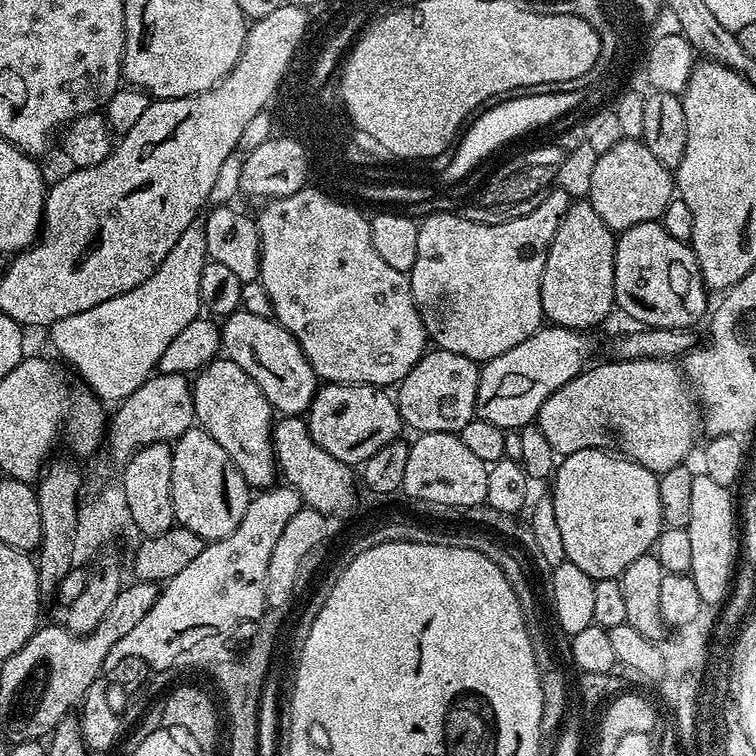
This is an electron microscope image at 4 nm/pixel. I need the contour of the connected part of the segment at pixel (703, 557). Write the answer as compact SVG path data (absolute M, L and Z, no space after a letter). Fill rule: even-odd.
M694 475L692 508L687 529L690 534L690 566L694 586L698 586L701 605L723 605L733 585L734 569L738 564L738 512L732 509L733 493L718 486L714 478Z

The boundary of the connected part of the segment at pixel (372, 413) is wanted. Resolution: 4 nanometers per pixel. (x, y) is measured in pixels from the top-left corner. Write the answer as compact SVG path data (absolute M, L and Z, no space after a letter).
M325 383L323 386L317 387L316 396L306 413L308 433L312 435L314 442L318 442L318 446L322 450L326 450L326 454L338 458L349 466L363 465L365 460L368 460L374 454L378 454L378 450L382 450L382 446L386 446L401 435L400 412L395 406L393 397L389 393L387 396L384 392L387 391L375 384Z

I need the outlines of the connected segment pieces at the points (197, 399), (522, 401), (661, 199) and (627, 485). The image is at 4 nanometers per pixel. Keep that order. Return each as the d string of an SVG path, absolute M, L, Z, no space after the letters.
M217 358L200 369L192 384L192 401L199 427L210 433L214 442L230 454L249 489L267 490L278 476L276 452L272 448L274 409L262 390L233 360Z
M544 326L526 338L526 342L518 342L518 346L506 350L506 354L498 354L487 361L480 368L476 416L505 430L531 425L540 413L542 402L585 367L588 344L580 336L583 335L579 331L570 328Z
M619 140L610 150L599 153L596 157L594 174L590 177L590 190L586 197L588 203L594 206L598 218L606 222L613 233L625 232L630 226L638 226L642 222L659 221L664 215L666 206L674 198L674 176L670 168L664 165L650 152L640 140Z
M587 448L563 457L554 473L555 480L550 495L558 518L558 530L562 530L564 554L578 570L586 570L595 581L614 580L624 573L634 558L649 555L662 527L657 473L603 448Z

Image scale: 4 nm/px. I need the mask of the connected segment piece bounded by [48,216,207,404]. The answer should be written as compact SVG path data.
M196 217L190 226L179 236L178 242L171 248L158 268L138 287L116 295L98 306L84 310L81 314L72 314L49 325L50 342L53 348L76 366L84 378L83 383L106 404L118 404L138 390L157 369L166 346L178 336L183 327L199 317L202 310L200 302L202 266L207 261L207 250L203 219Z

